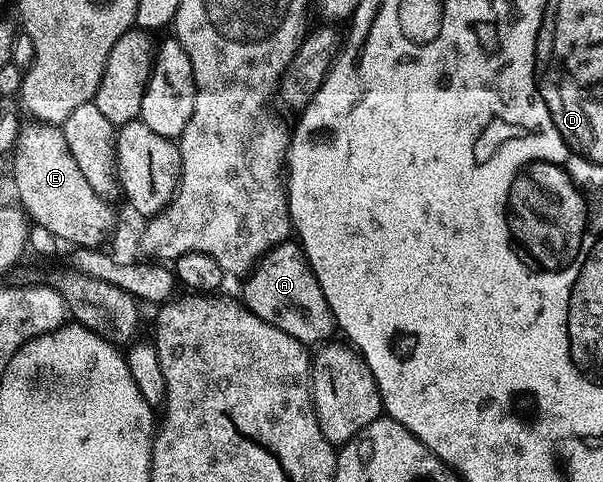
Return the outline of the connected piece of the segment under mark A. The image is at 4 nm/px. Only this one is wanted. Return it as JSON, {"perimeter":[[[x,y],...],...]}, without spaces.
{"perimeter":[[[287,240],[270,249],[258,261],[258,265],[245,275],[243,282],[246,283],[243,284],[240,295],[242,305],[260,316],[260,320],[280,328],[280,332],[288,332],[288,336],[304,344],[325,343],[333,335],[330,333],[335,333],[332,308],[328,308],[328,300],[324,300],[320,280],[316,280],[306,253],[297,241]]]}

